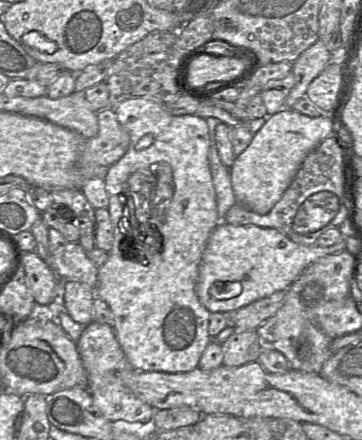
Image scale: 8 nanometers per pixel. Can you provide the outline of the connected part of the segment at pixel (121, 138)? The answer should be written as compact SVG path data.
M112 107L97 112L97 118L97 135L85 139L83 144L83 163L110 167L127 152L130 136L119 123Z

